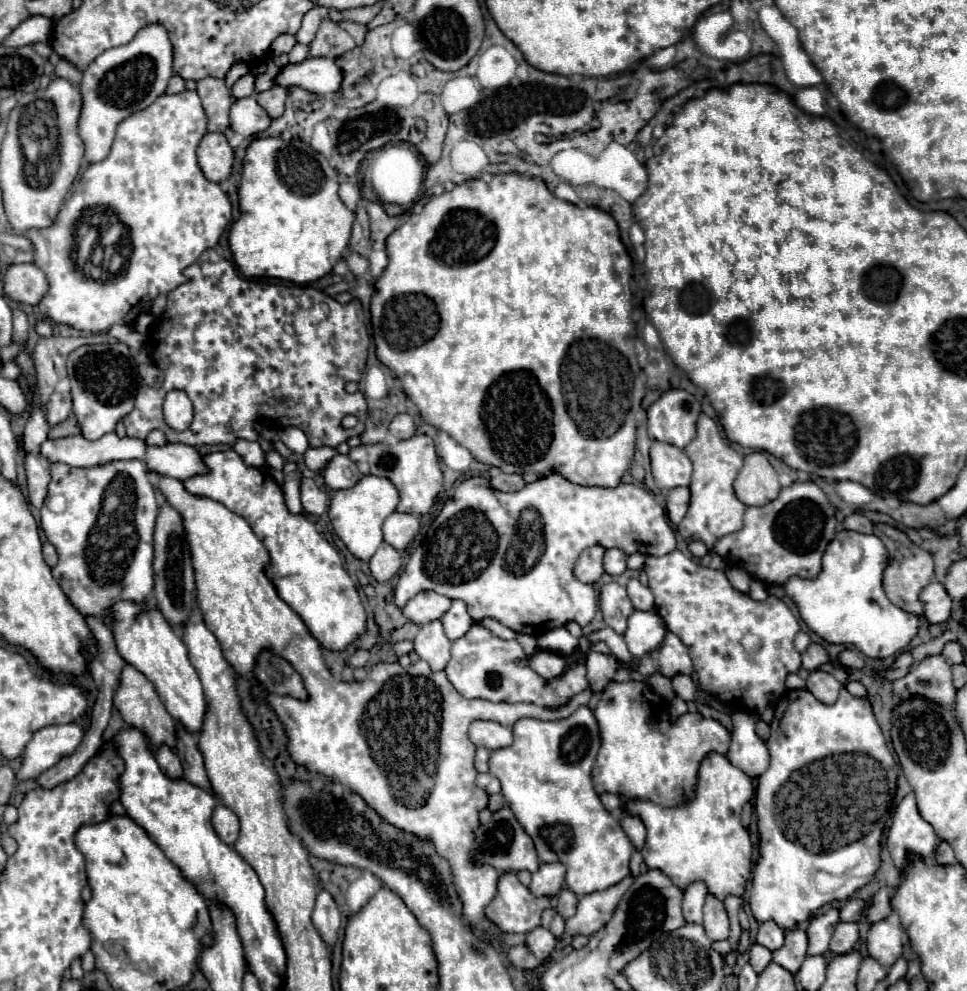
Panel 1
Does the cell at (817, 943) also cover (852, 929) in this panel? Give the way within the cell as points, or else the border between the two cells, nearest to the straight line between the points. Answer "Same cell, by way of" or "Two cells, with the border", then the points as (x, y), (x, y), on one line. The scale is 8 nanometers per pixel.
Two cells, with the border (829, 950), (831, 937), (833, 936), (834, 930), (837, 928), (837, 925), (841, 921)

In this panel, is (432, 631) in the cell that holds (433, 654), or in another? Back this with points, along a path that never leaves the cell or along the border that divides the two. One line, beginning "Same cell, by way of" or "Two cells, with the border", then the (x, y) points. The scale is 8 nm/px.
Same cell, by way of (434, 643)

